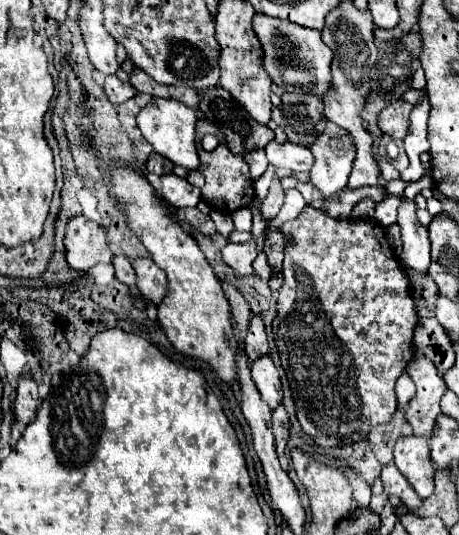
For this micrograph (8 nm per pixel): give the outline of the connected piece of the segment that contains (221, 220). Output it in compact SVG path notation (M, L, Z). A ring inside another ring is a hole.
M210 211L210 217L216 225L216 231L224 237L224 239L230 239L232 231L234 231L234 223L232 223L232 217L228 213L220 213L220 211Z

